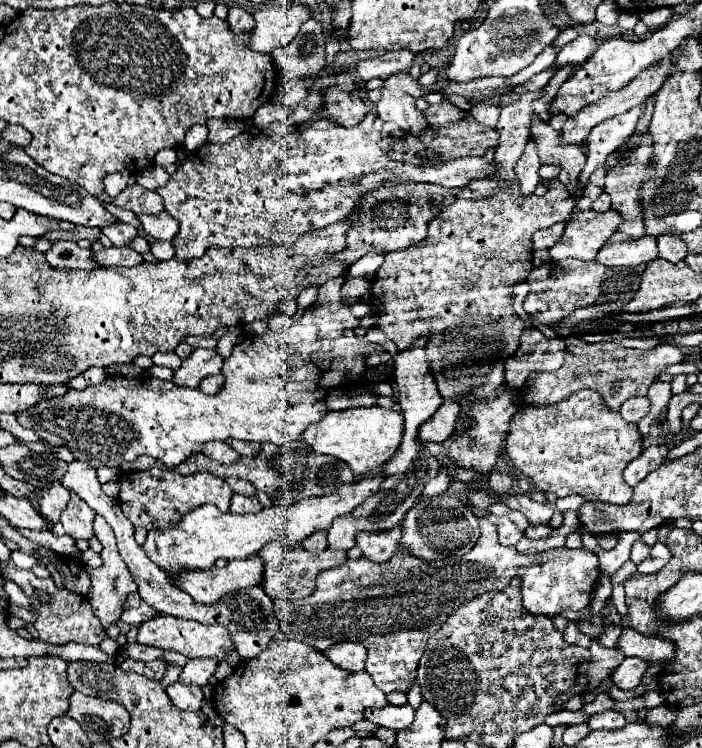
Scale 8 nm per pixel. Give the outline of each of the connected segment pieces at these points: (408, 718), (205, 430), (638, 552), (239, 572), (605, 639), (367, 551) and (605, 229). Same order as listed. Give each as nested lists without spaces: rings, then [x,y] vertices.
[[[389,703],[381,709],[367,709],[365,719],[371,721],[371,723],[377,723],[381,727],[401,731],[401,729],[407,729],[413,723],[415,709],[409,703],[407,705],[391,705]]]
[[[345,277],[329,279],[319,287],[319,297],[299,321],[295,321],[283,333],[267,329],[263,335],[247,335],[241,343],[233,347],[233,353],[223,361],[222,374],[225,378],[223,391],[217,395],[205,395],[199,389],[179,387],[173,381],[157,379],[127,379],[119,375],[105,377],[101,383],[91,385],[83,391],[69,389],[63,397],[41,401],[17,415],[17,421],[33,429],[41,439],[57,447],[67,447],[77,461],[87,461],[91,467],[119,467],[123,463],[135,461],[139,455],[149,455],[175,467],[183,463],[189,455],[203,449],[207,441],[225,441],[227,437],[243,441],[269,441],[285,445],[295,441],[307,425],[319,421],[327,413],[325,393],[329,387],[361,385],[373,379],[391,379],[393,365],[389,353],[381,345],[369,343],[367,339],[357,339],[353,329],[359,327],[359,319],[351,315],[349,307],[339,295]]]
[[[635,541],[633,549],[631,549],[631,561],[633,561],[635,565],[639,565],[641,561],[645,561],[645,559],[649,557],[649,553],[651,553],[651,547],[649,547],[649,545],[645,545],[645,543],[641,543],[641,541]]]
[[[255,555],[247,559],[229,561],[225,569],[213,567],[205,571],[181,573],[181,581],[177,581],[177,585],[185,593],[189,593],[197,603],[211,605],[217,599],[221,599],[221,595],[225,595],[227,591],[259,585],[261,573],[263,573],[263,563]]]
[[[613,623],[613,625],[609,625],[609,627],[603,631],[603,635],[599,637],[599,643],[605,645],[605,647],[615,647],[619,635],[621,635],[621,627],[617,627],[617,625]]]
[[[393,527],[389,531],[379,531],[379,533],[357,533],[357,547],[363,551],[363,557],[375,561],[375,563],[383,563],[389,561],[391,555],[397,551],[397,537],[399,527]]]
[[[609,209],[605,213],[601,211],[575,211],[571,219],[565,223],[563,235],[559,241],[549,249],[549,257],[553,261],[557,259],[595,259],[601,245],[607,237],[613,235],[617,225],[621,223],[621,217],[617,211]]]

